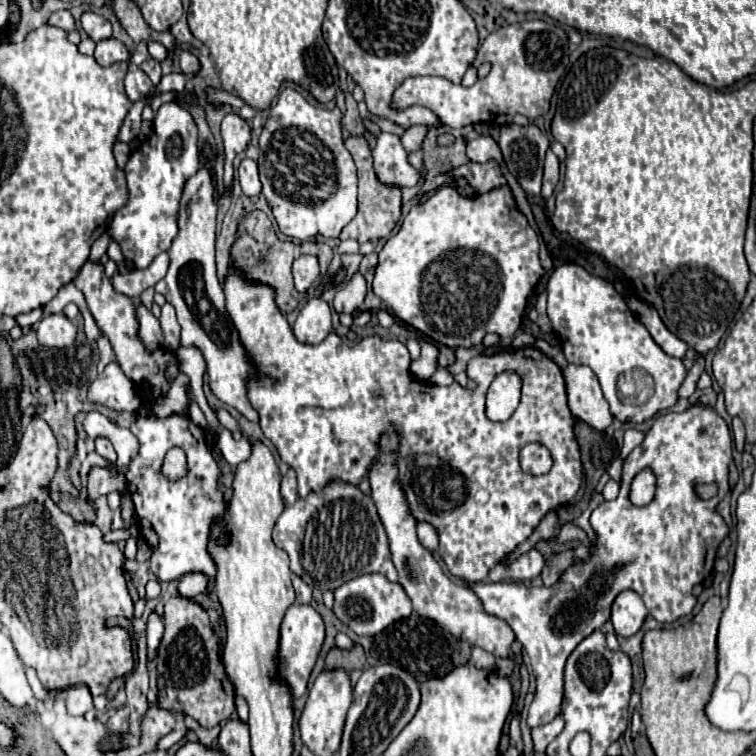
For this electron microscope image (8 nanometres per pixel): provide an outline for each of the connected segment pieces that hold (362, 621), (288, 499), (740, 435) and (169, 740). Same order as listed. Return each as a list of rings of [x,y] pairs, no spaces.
[[[368,573],[352,581],[346,581],[334,591],[334,597],[336,597],[334,603],[336,617],[344,621],[356,635],[376,635],[394,621],[406,619],[412,613],[412,605],[404,589],[400,589],[400,583],[390,583],[380,573]]]
[[[288,469],[288,473],[284,475],[280,493],[282,493],[286,505],[292,505],[292,503],[298,499],[298,493],[296,493],[296,473],[294,473],[292,469]]]
[[[732,417],[732,431],[734,431],[734,443],[736,443],[736,449],[742,451],[746,444],[746,434],[744,423],[742,423],[740,417]]]
[[[179,721],[176,728],[158,742],[157,750],[167,751],[171,746],[178,743],[179,740],[182,740],[183,737],[186,737],[187,730],[183,721]]]

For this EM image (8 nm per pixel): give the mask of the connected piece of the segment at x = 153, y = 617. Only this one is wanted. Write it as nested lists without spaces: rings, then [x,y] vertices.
[[[154,611],[150,613],[148,617],[148,627],[146,627],[146,639],[148,639],[148,657],[154,657],[156,655],[156,649],[158,649],[158,643],[160,643],[160,637],[164,633],[164,625],[162,625],[162,617],[156,615]]]

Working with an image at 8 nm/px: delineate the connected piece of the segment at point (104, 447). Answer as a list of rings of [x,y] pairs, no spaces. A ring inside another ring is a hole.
[[[96,439],[96,453],[110,463],[110,469],[116,469],[116,451],[108,439]]]

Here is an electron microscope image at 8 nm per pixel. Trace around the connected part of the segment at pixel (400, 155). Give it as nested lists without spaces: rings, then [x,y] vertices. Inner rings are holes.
[[[380,133],[372,157],[374,157],[374,171],[382,185],[414,187],[418,183],[420,173],[408,163],[408,153],[404,151],[398,135]]]

